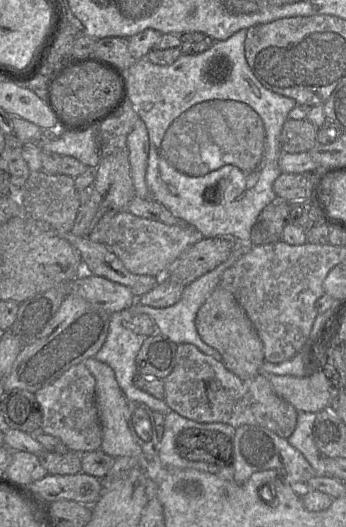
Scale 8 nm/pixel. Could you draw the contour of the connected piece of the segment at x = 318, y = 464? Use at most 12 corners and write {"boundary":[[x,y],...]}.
{"boundary":[[298,412],[287,441],[302,453],[316,476],[328,476],[313,438],[317,413]]}

